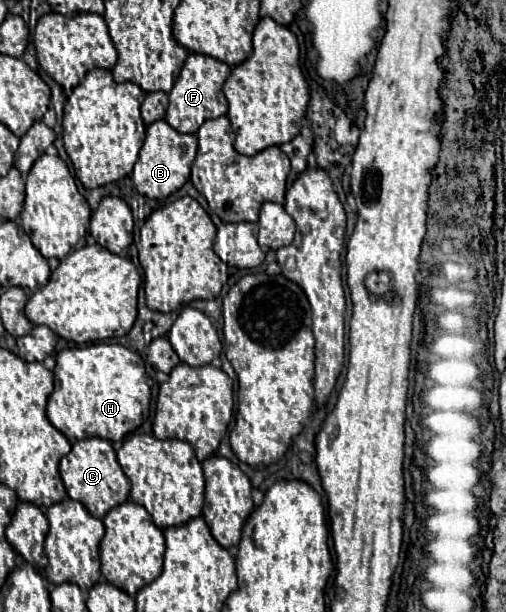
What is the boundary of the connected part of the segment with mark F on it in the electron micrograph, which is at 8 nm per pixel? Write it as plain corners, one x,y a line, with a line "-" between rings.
190,53
170,95
170,105
166,109
166,121
180,133
196,133
198,127
206,119
214,119
220,115
226,115
228,103
222,93
222,85
230,75
230,67
214,57
200,55
200,53

